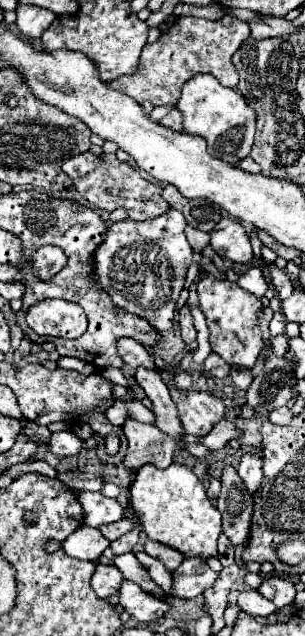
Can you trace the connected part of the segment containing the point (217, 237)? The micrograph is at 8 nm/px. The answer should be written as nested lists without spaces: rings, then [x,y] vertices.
[[[222,218],[218,226],[210,232],[210,244],[220,254],[232,262],[250,262],[254,258],[250,238],[242,224],[232,218]]]

